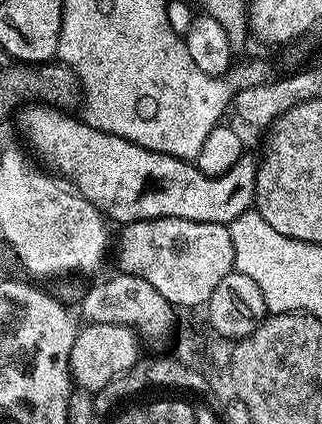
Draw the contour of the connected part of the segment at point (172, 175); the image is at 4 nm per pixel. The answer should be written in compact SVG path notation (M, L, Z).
M30 106L21 113L22 124L26 127L26 136L30 144L42 156L50 160L58 160L58 168L66 176L74 179L80 195L92 203L118 226L125 226L141 220L164 218L180 218L192 222L216 222L229 225L240 214L251 211L256 190L256 174L259 161L253 160L250 154L244 154L228 170L219 176L209 176L199 170L197 163L181 160L168 154L160 154L156 150L148 150L144 146L136 146L136 142L128 142L128 138L120 138L116 134L102 132L86 123L85 119L69 112L45 106Z

